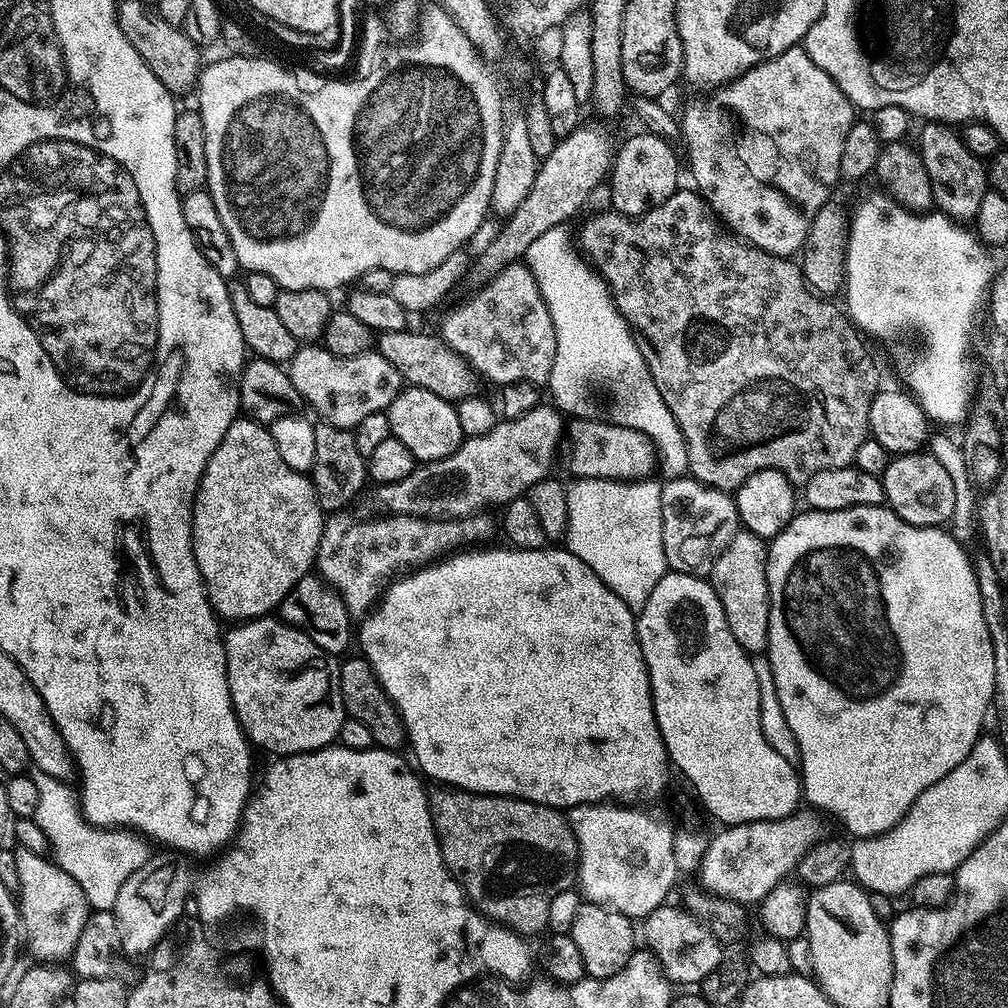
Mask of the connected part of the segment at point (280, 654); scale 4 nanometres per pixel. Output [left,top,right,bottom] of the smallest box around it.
[223,614,346,758]

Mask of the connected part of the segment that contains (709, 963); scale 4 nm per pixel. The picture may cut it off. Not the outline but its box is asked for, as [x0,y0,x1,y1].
[643,902,726,985]

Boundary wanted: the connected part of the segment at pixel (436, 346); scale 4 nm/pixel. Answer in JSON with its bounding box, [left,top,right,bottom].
[374,331,476,402]

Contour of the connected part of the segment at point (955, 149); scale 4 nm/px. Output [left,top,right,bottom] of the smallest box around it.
[918,122,990,222]

